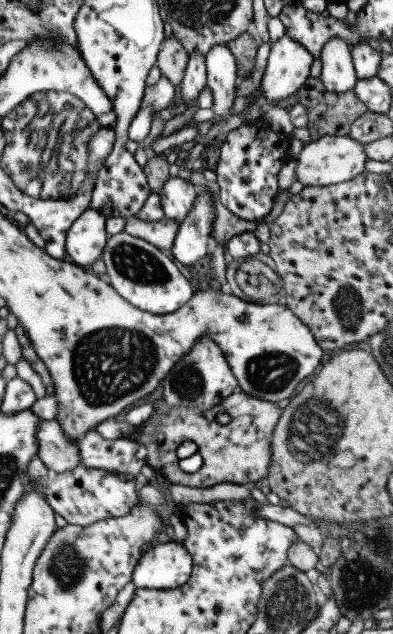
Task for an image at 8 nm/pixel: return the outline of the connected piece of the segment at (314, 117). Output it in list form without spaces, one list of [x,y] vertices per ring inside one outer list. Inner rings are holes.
[[[309,77],[294,96],[299,99],[298,104],[307,108],[308,123],[306,128],[309,130],[313,141],[327,135],[349,135],[352,122],[368,111],[366,104],[359,100],[354,90],[345,93],[326,92],[320,78]]]

